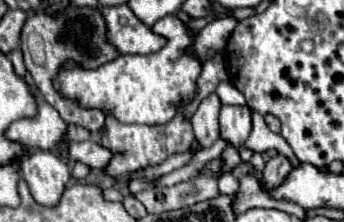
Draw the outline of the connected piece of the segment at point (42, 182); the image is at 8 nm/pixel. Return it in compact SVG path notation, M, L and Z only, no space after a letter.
M31 150L31 156L21 162L21 176L25 178L33 198L41 206L57 206L71 174L67 164L49 150Z

